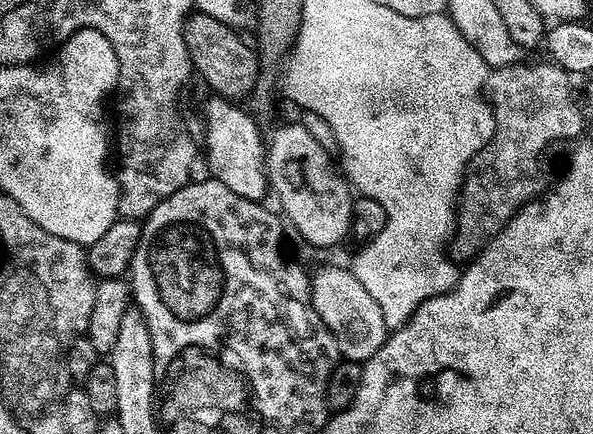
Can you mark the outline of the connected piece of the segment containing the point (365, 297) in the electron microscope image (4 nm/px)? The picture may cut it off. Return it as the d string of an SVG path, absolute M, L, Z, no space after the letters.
M321 267L311 275L313 292L313 308L319 313L323 325L334 337L346 360L364 364L366 359L378 351L391 334L391 328L385 324L383 309L363 285L359 285L359 277L345 267Z

